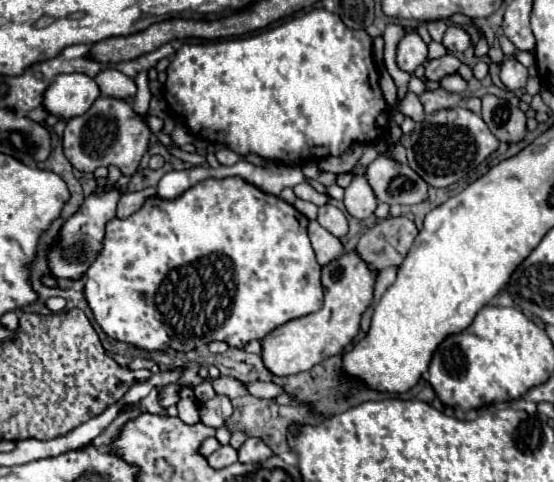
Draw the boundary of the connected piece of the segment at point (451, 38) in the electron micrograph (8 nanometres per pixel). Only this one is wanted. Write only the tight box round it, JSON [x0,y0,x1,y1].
[441,25,471,51]

